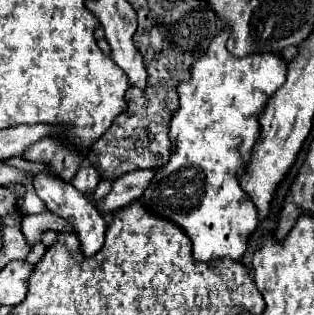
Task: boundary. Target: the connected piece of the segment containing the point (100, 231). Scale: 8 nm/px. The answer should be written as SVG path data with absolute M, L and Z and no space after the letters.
M45 170L45 172L35 174L35 178L33 178L33 186L35 186L37 196L45 202L45 206L47 206L49 212L59 214L61 218L65 218L67 222L71 222L71 224L75 226L75 230L77 230L77 238L79 238L79 242L81 242L81 250L83 250L85 256L95 254L97 250L103 248L107 222L105 222L103 216L99 214L97 206L95 206L83 192L79 192L73 184L63 182L61 178L55 178L55 174L51 174L51 170Z

